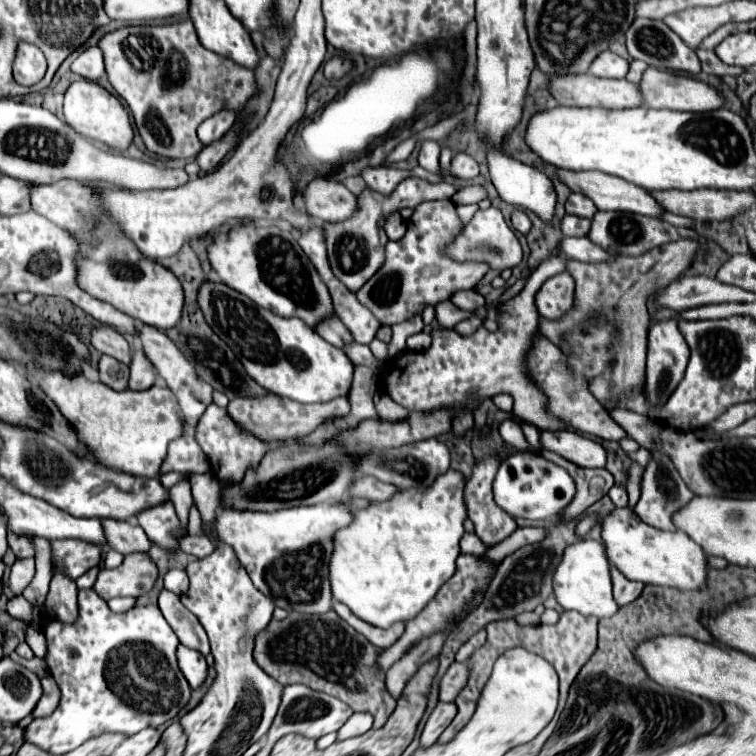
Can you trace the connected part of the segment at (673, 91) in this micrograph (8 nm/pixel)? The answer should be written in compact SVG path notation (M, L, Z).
M648 67L642 75L642 81L638 83L640 93L642 93L642 105L654 107L654 109L674 109L674 111L694 111L694 113L704 113L710 109L722 107L724 99L722 95L712 89L710 85L684 77L684 75L674 75L670 71L660 71L656 67Z

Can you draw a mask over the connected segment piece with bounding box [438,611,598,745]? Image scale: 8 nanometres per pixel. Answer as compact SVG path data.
M564 611L560 615L560 621L556 625L530 625L530 627L520 627L514 619L508 619L508 621L498 621L498 623L490 623L486 627L488 631L488 641L484 647L476 649L474 655L470 657L472 661L472 673L470 673L470 679L468 679L468 685L462 689L462 693L458 695L456 699L456 705L458 705L458 715L454 717L454 721L446 727L446 731L440 735L440 743L450 743L454 739L454 735L470 721L476 705L478 705L478 699L480 699L480 693L492 673L492 665L494 661L508 649L514 649L514 647L524 647L526 651L530 653L536 653L536 655L542 655L558 673L560 677L560 705L558 705L558 711L556 715L562 713L564 709L564 703L566 703L566 697L568 697L568 689L572 685L572 681L576 679L578 671L582 669L582 665L594 655L596 651L596 625L598 625L598 619L596 617L586 617L578 611Z

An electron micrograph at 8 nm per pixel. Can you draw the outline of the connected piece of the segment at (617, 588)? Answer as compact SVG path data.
M612 567L612 585L614 585L614 601L620 607L624 607L624 605L632 603L634 599L638 599L638 595L642 593L642 587L644 587L644 583L626 579L616 567Z

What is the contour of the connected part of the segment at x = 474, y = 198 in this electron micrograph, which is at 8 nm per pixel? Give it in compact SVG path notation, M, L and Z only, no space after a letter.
M468 185L468 187L462 187L454 193L452 201L456 205L462 205L462 203L480 203L482 199L488 197L488 191L482 187L482 185Z

